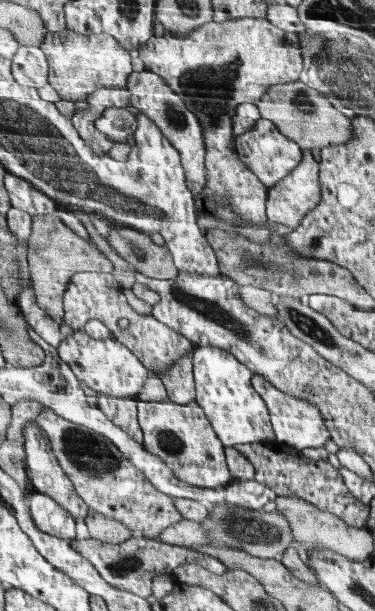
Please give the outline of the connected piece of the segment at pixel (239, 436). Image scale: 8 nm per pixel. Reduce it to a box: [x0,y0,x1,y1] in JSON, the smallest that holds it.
[194,346,277,447]

